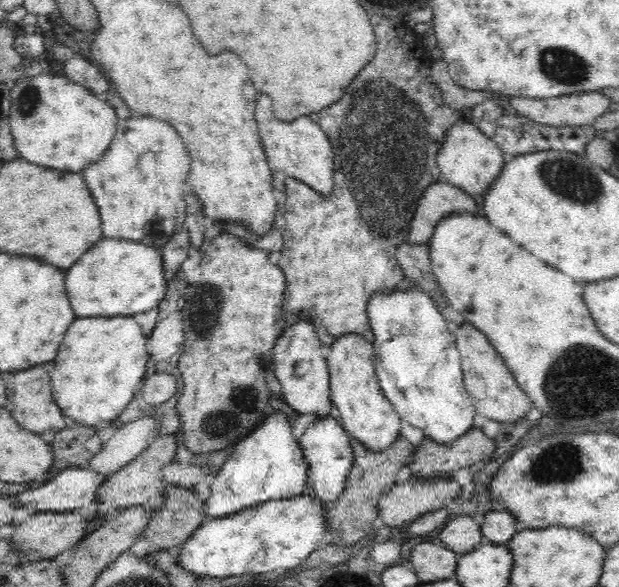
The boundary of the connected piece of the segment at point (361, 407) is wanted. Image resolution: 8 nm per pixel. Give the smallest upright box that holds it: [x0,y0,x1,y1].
[326,333,401,451]

